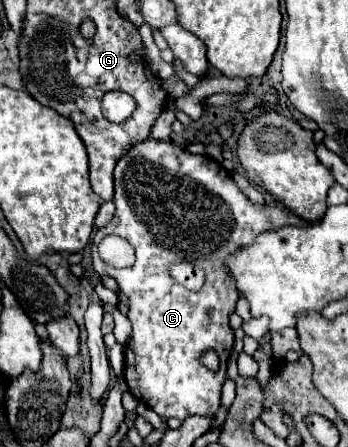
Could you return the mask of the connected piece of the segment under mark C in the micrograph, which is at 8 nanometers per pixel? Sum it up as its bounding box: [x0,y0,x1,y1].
[91,140,309,420]

